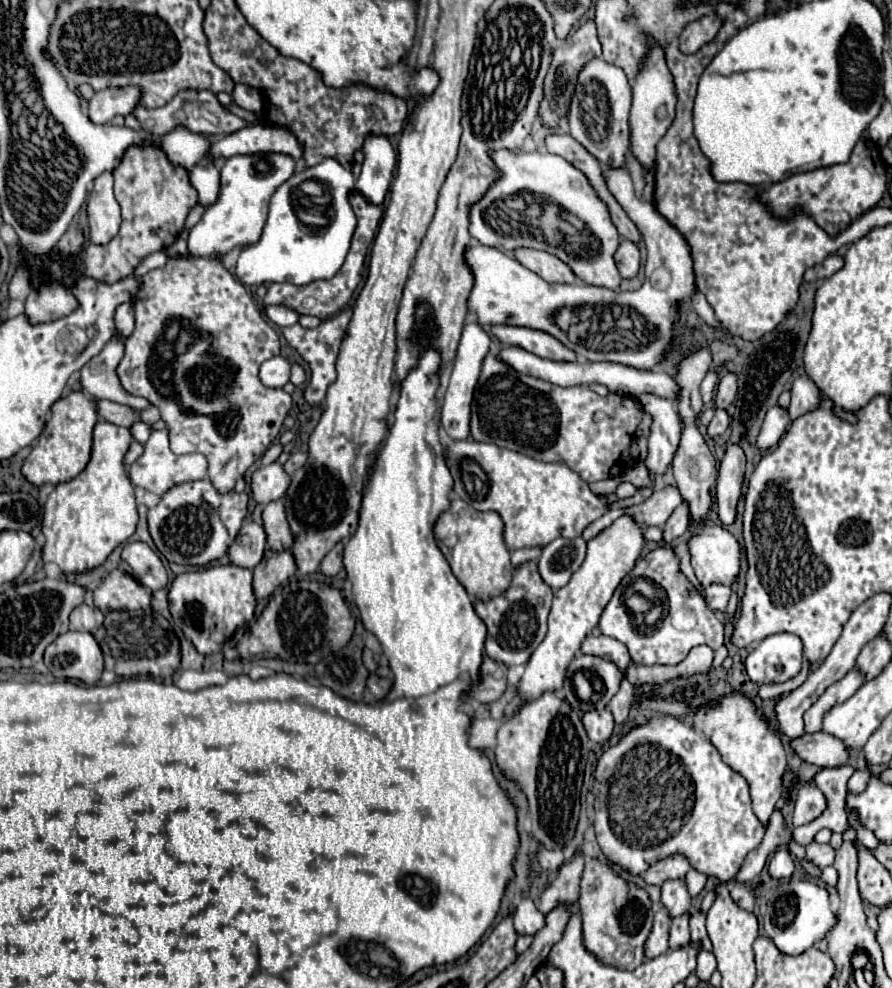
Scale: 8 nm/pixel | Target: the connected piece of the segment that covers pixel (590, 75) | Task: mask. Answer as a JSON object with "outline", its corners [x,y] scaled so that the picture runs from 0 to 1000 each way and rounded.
{"outline":[[[668,59],[655,67],[650,81],[641,99],[639,109],[639,136],[648,142],[675,168],[679,168],[677,178],[683,180],[697,168],[702,168],[702,158],[706,156],[706,107],[709,107],[709,89],[702,75],[682,65],[675,59]]]}

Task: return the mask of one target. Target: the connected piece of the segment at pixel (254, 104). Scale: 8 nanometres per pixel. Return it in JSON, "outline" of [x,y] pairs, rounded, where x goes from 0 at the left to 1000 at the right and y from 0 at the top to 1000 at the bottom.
{"outline":[[[265,85],[262,89],[262,95],[260,95],[262,103],[274,109],[274,111],[280,111],[280,113],[294,113],[296,111],[296,97],[291,91],[283,89],[283,87],[276,87],[276,85]]]}

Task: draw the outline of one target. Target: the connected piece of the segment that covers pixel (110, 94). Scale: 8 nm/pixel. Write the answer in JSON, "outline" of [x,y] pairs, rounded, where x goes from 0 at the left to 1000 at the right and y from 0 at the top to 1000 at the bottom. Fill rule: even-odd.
{"outline":[[[119,89],[103,97],[99,103],[99,119],[105,126],[121,126],[130,115],[146,115],[155,107],[157,91],[155,89]]]}

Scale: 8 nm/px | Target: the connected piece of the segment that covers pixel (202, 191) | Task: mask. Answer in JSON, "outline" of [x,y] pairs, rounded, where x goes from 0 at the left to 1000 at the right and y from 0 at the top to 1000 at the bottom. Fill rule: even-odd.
{"outline":[[[240,166],[233,168],[217,168],[213,174],[213,186],[222,192],[224,206],[233,209],[244,200],[247,192],[247,174],[240,170]]]}

